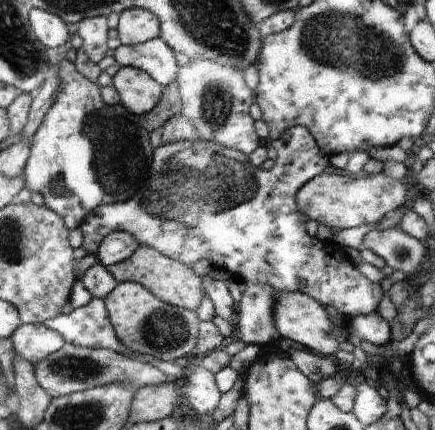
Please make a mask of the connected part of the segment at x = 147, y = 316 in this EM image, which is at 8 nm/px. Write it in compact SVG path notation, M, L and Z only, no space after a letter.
M133 281L117 283L104 298L104 303L116 335L129 351L151 354L156 359L174 362L195 348L197 326L201 326L195 311L159 300L142 284Z

